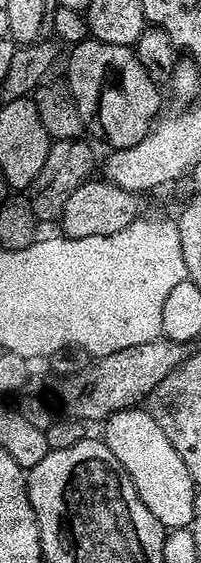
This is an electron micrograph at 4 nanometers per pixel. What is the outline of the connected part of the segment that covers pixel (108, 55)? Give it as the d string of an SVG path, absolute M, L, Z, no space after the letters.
M95 38L84 39L69 55L67 86L79 109L79 117L90 132L106 139L110 148L133 147L143 141L158 118L161 107L159 85L147 77L147 69L139 65L133 47L107 45Z

